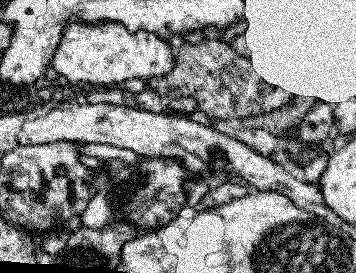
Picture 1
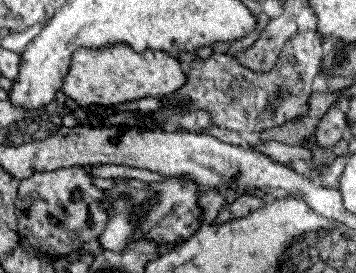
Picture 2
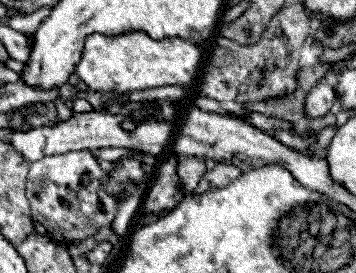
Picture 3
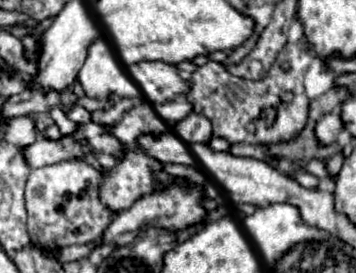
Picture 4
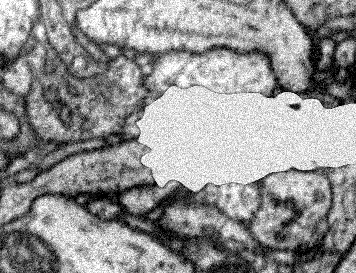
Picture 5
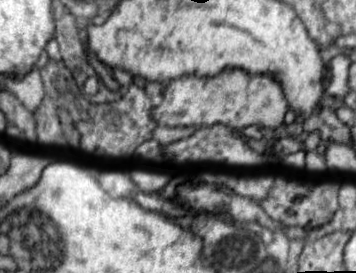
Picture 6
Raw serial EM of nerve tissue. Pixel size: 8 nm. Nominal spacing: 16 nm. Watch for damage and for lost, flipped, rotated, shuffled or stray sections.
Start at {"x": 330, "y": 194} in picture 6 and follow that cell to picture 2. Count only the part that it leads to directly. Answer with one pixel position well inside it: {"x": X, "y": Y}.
{"x": 58, "y": 212}

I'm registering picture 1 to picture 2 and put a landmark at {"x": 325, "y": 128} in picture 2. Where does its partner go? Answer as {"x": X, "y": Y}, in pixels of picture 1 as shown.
{"x": 312, "y": 122}

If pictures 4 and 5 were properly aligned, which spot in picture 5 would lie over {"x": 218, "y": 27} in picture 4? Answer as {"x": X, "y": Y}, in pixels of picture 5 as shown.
{"x": 111, "y": 19}

